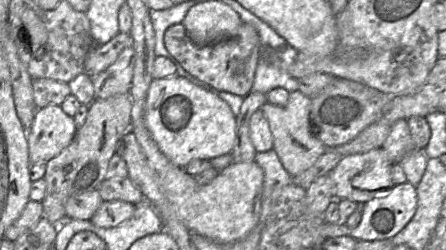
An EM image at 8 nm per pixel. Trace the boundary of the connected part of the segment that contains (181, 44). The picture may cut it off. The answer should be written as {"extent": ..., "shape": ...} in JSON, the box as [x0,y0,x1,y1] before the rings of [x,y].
{"extent":[164,23,261,97],"shape":[[[183,23],[170,26],[164,36],[169,53],[198,80],[215,89],[246,97],[252,92],[255,73],[261,57],[261,41],[256,29],[242,23],[236,36],[210,45],[198,45],[188,36]]]}

